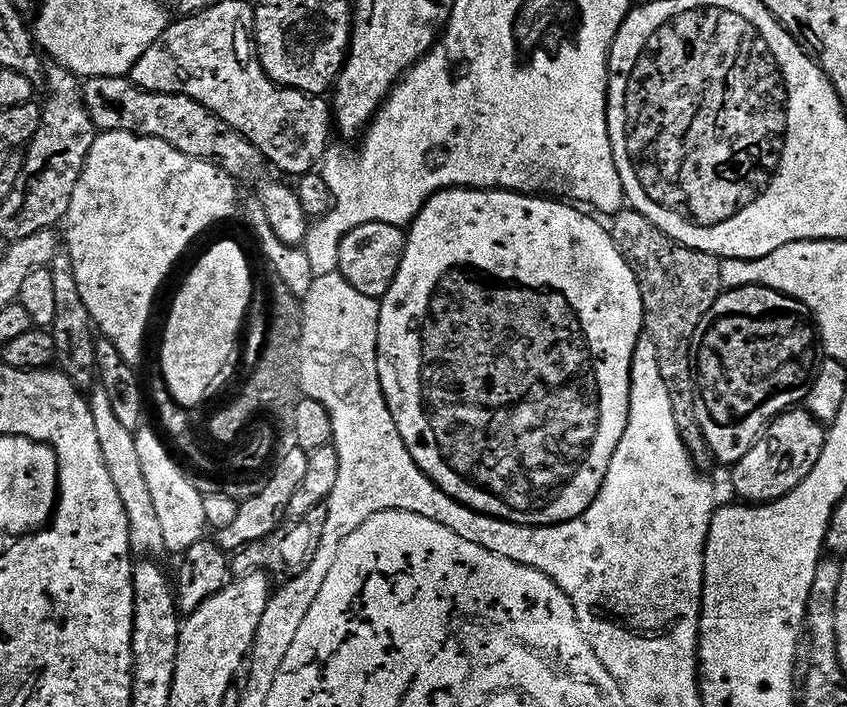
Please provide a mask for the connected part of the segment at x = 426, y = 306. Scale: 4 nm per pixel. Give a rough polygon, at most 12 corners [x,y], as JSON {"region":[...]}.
{"region":[[437,192],[380,300],[414,462],[595,502],[644,299],[579,207]]}

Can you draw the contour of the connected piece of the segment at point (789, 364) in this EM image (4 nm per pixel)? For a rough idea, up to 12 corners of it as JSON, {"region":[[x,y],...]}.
{"region":[[751,284],[692,340],[696,421],[725,466],[807,401],[818,329]]}

